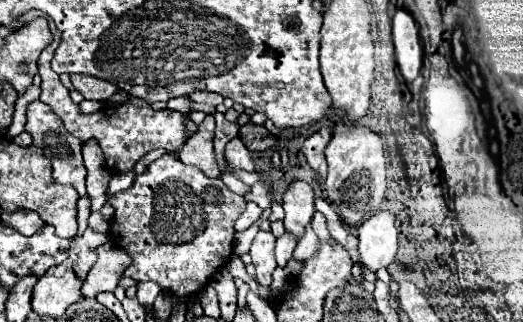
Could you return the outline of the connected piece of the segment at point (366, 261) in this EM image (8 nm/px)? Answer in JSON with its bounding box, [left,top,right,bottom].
[358,212,398,272]

